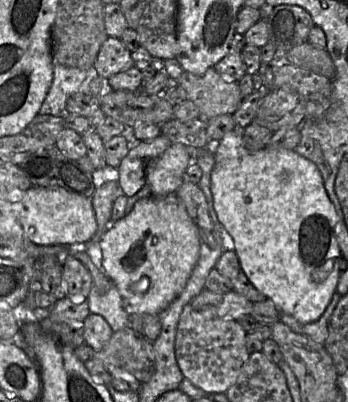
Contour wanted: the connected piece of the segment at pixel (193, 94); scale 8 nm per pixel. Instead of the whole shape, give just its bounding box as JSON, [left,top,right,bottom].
[178,67,243,120]

